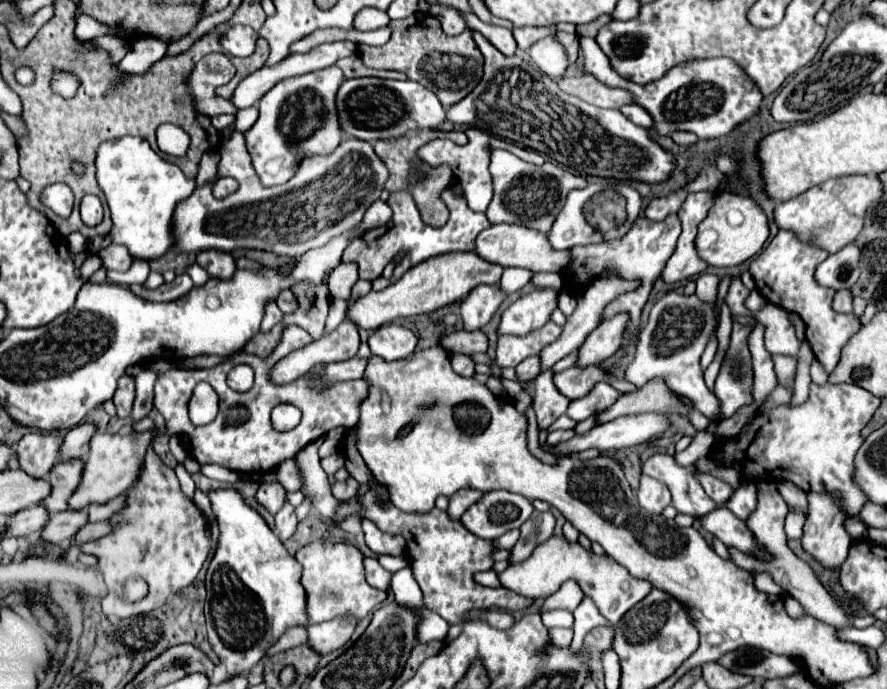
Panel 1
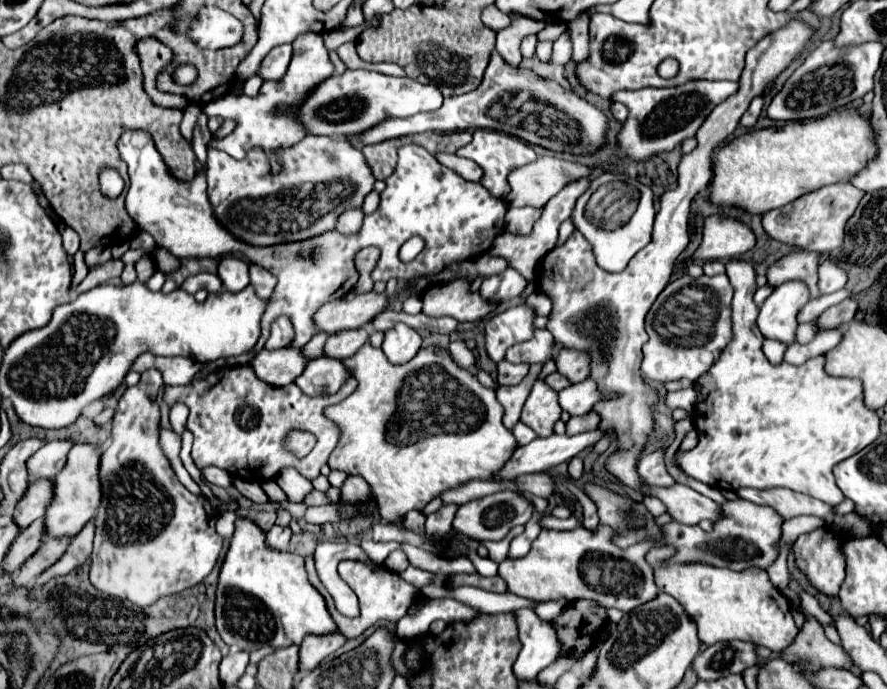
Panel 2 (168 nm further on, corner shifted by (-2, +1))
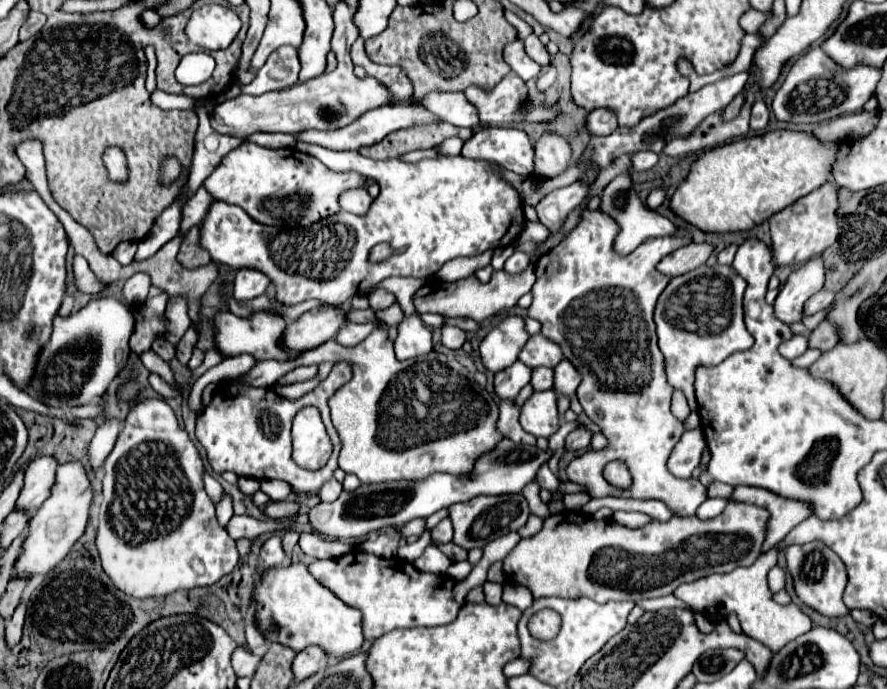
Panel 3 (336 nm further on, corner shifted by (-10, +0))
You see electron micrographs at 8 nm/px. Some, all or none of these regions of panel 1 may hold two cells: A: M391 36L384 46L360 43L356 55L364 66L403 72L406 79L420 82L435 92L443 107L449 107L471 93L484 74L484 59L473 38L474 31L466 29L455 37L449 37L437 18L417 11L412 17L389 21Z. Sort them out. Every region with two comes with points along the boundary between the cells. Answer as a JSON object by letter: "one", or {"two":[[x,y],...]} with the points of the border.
{"A":"one"}

